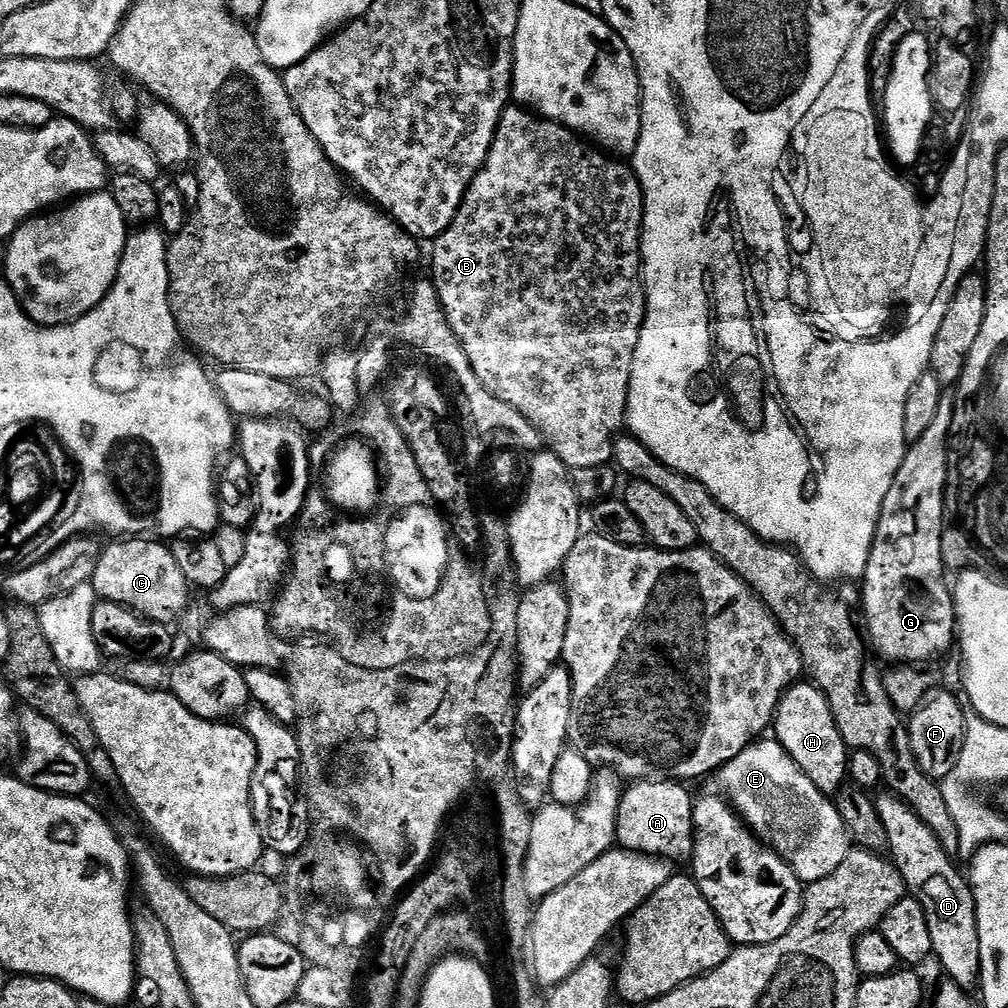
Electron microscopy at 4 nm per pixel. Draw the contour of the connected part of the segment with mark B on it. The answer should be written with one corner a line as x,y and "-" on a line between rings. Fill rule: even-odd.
508,106
505,107
504,113
500,115
500,121
494,134
494,142
490,146
490,154
486,158
484,167
478,170
478,174
470,182
454,222
450,222
448,229
436,237
431,245
431,248
433,248
430,279
438,290
438,298
440,299
440,305
444,308
448,325
452,327
458,342
466,350
466,358
470,358
470,366
474,366
474,374
478,374
478,382
482,382
482,386
486,386
486,390
490,390
490,394
494,394
494,398
502,398
502,402
507,402
508,405
514,406
514,410
518,410
518,414
522,414
522,418
529,420
544,435
545,445
570,470
578,467
598,468
604,465
611,465
614,460
616,441
626,428
628,395
630,394
630,378
632,377
632,367
634,366
634,354
636,353
638,338
640,337
640,331
644,325
646,315
646,293
642,287
642,257
640,255
643,227
644,191
640,185
640,179
636,177
635,171
623,159
613,158
611,155
605,154
599,147
593,146
589,141
577,136
575,132
570,131
570,129
558,122
545,120
544,117
537,116
535,112
523,106

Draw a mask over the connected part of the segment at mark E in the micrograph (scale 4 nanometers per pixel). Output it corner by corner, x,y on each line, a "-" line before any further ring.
757,739
742,754
722,765
719,776
719,791
736,809
737,816
791,866
805,885
834,874
842,866
850,841
835,803
802,774
779,740

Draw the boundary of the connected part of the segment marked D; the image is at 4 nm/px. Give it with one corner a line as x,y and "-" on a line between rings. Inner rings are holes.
891,794
877,795
875,797
876,809
882,818
882,826
886,826
886,838
888,839
888,852
896,869
902,874
905,889
918,902
922,902
922,910
926,910
926,922
930,926
930,942
932,943
932,956
940,963
943,975
947,979
965,990
972,990
980,983
980,963
982,962
982,950
978,938
978,914
976,913
976,899
972,893
972,885
962,873
956,869
956,864
950,853
938,842
934,830
918,818
905,800

